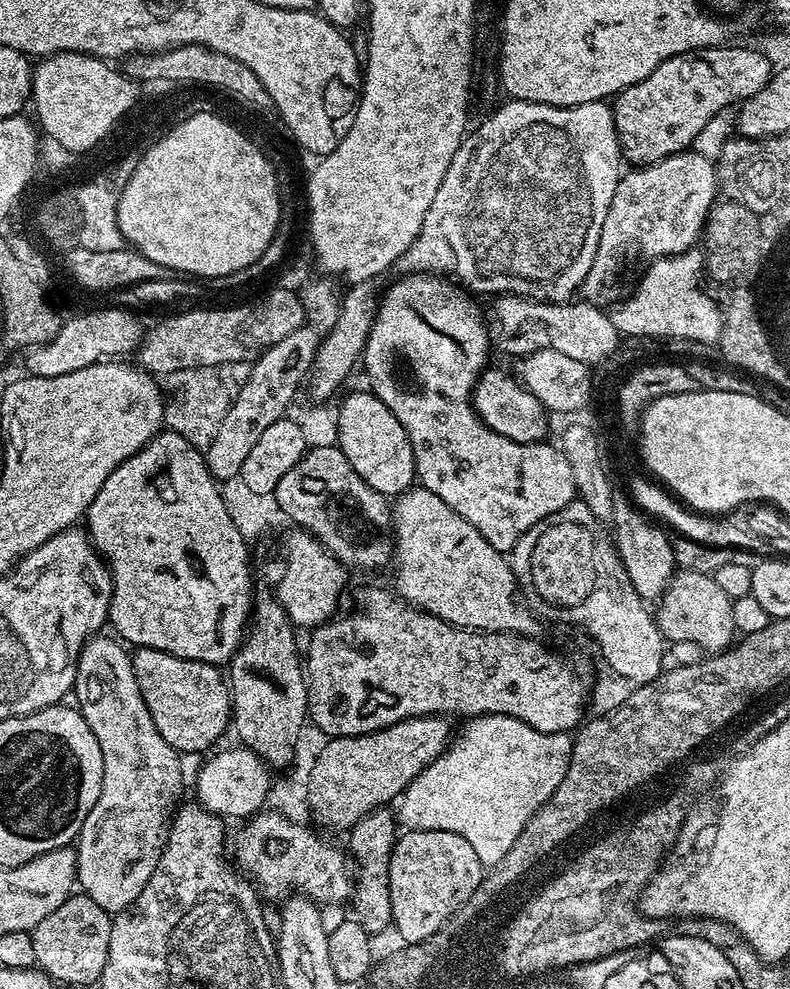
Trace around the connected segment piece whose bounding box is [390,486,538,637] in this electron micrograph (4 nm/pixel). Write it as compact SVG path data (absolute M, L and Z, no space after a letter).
M413 486L407 492L395 497L391 505L391 531L394 533L394 569L396 588L401 600L422 612L428 612L453 624L456 628L479 630L481 632L514 632L518 636L535 637L537 617L531 608L518 602L518 585L512 572L512 565L505 553L499 552L462 514L450 510L438 494L422 486Z

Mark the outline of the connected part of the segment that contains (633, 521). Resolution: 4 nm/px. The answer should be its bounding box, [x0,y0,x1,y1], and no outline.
[611,498,678,602]

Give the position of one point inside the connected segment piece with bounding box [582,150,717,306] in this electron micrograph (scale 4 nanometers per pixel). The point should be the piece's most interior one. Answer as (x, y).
(659, 210)

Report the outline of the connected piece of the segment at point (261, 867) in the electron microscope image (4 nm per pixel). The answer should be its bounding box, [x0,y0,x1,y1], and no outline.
[236,810,350,904]

